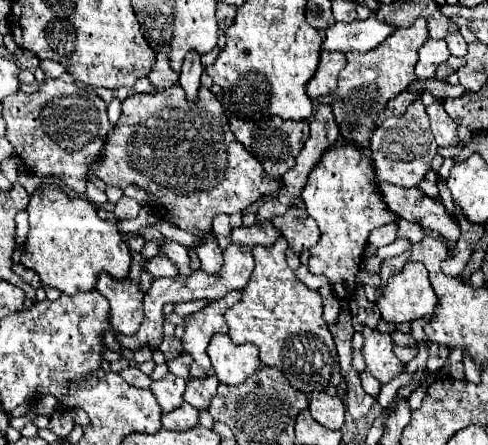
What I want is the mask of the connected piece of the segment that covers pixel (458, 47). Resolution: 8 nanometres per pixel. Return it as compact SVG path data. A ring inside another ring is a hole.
M451 33L451 35L445 37L445 41L447 41L447 45L449 45L451 55L463 57L463 55L467 53L467 43L465 43L465 39L463 39L461 33Z

